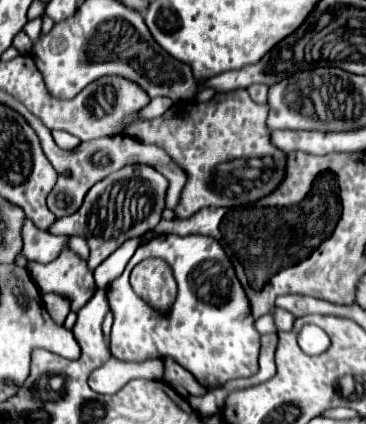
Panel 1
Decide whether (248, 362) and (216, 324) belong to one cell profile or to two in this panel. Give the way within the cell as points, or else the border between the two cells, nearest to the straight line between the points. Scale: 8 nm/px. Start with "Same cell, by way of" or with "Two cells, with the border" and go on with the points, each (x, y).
Same cell, by way of (243, 358), (237, 333)

